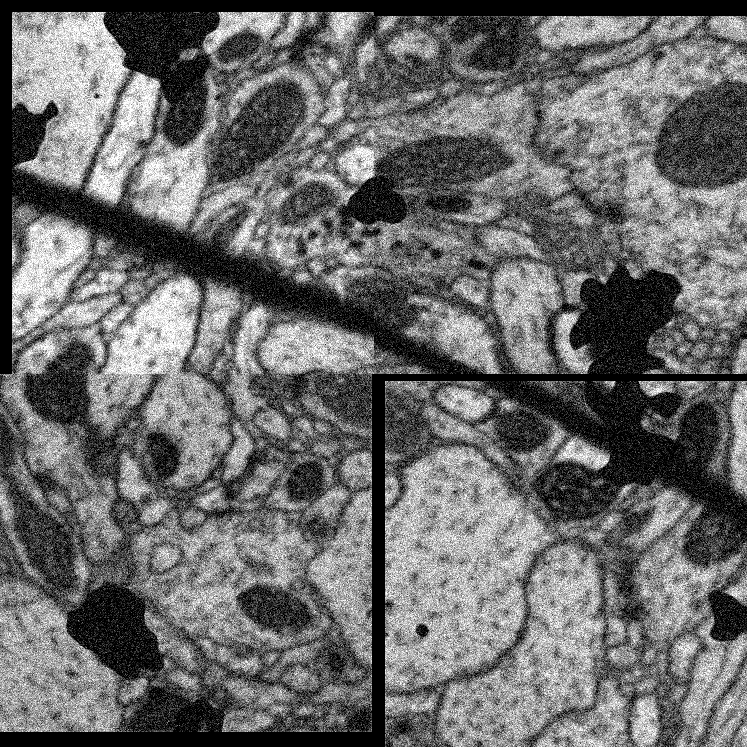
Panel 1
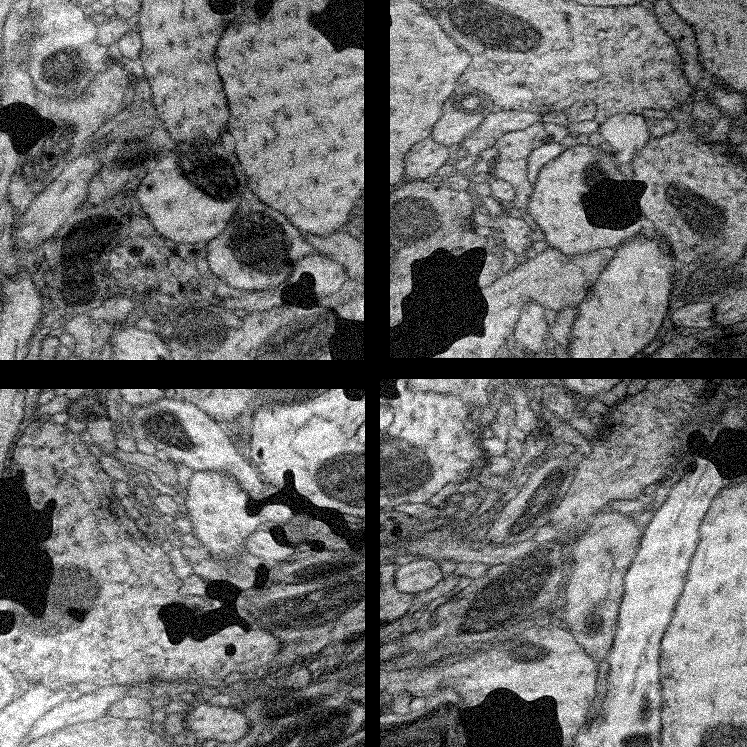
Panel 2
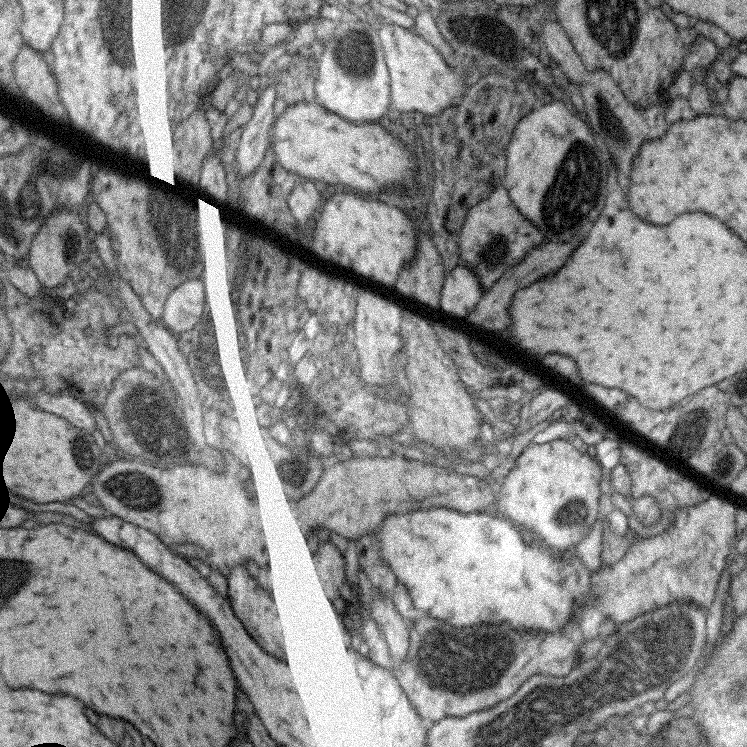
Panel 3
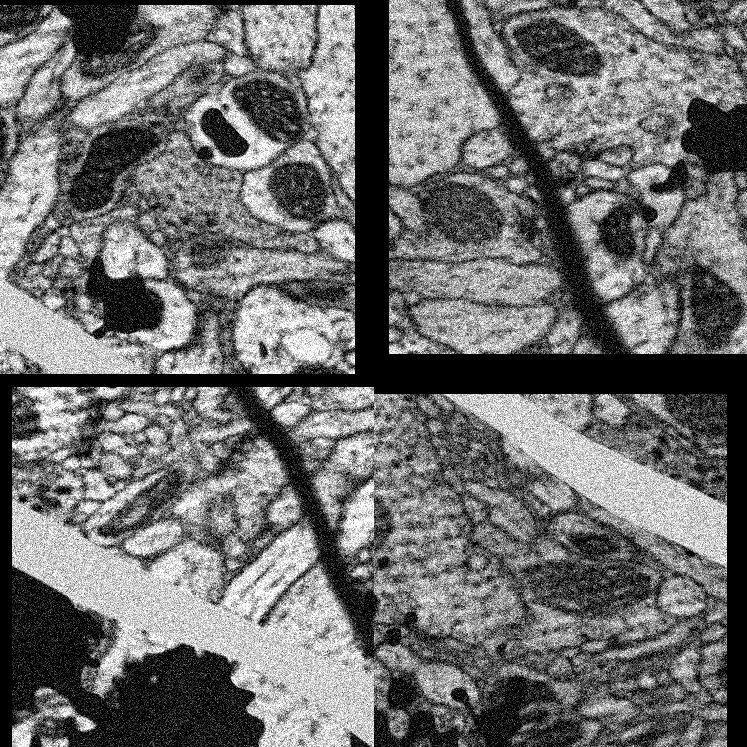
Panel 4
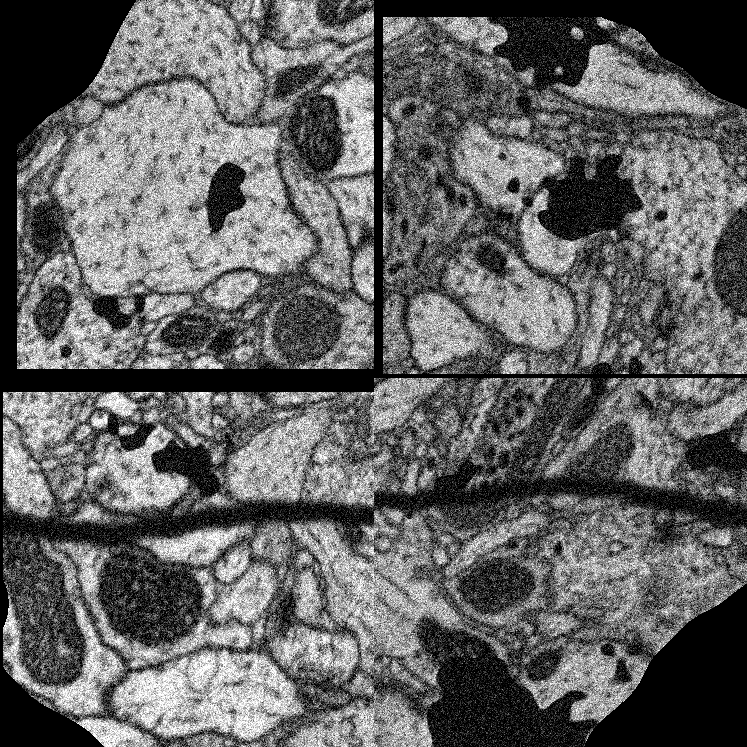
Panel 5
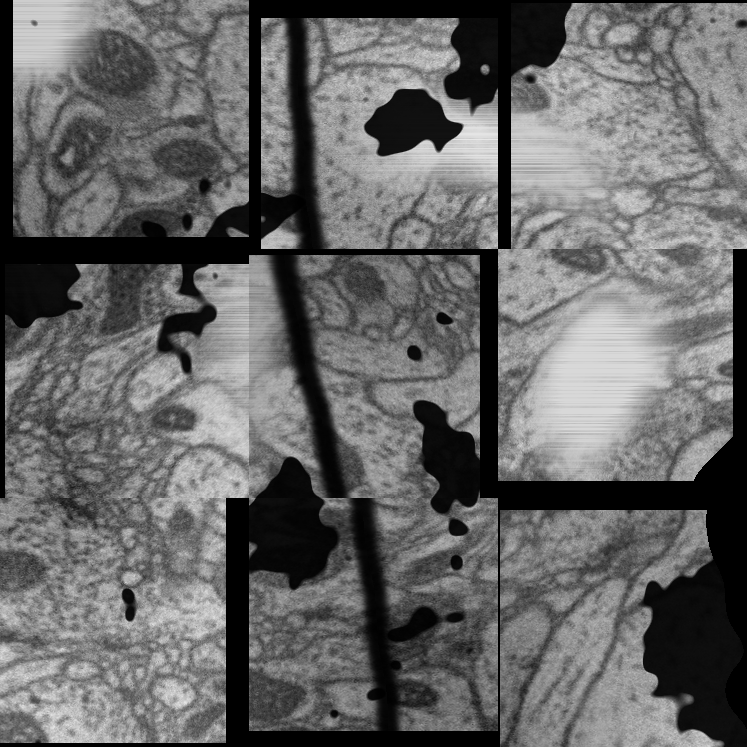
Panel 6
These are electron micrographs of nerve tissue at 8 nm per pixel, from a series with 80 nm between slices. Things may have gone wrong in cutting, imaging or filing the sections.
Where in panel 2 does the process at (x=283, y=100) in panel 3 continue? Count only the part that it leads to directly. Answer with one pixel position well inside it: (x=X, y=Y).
(x=165, y=472)

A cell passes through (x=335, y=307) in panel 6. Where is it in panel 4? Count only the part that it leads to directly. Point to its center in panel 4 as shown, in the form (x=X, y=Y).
(x=405, y=204)

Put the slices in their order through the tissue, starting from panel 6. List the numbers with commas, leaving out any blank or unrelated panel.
6, 2, 4, 1, 3, 5

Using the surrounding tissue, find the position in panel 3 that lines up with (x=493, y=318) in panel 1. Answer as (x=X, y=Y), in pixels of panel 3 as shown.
(x=324, y=183)

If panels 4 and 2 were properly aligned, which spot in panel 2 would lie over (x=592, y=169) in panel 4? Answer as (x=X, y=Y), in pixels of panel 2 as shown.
(x=562, y=126)

